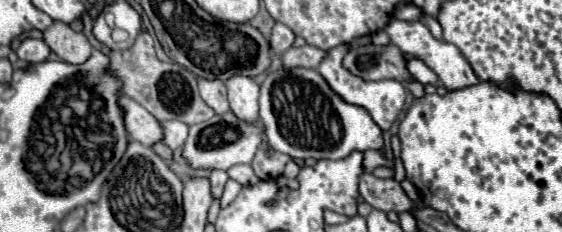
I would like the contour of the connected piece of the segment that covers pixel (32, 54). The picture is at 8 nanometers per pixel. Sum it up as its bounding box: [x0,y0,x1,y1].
[16,37,50,63]

